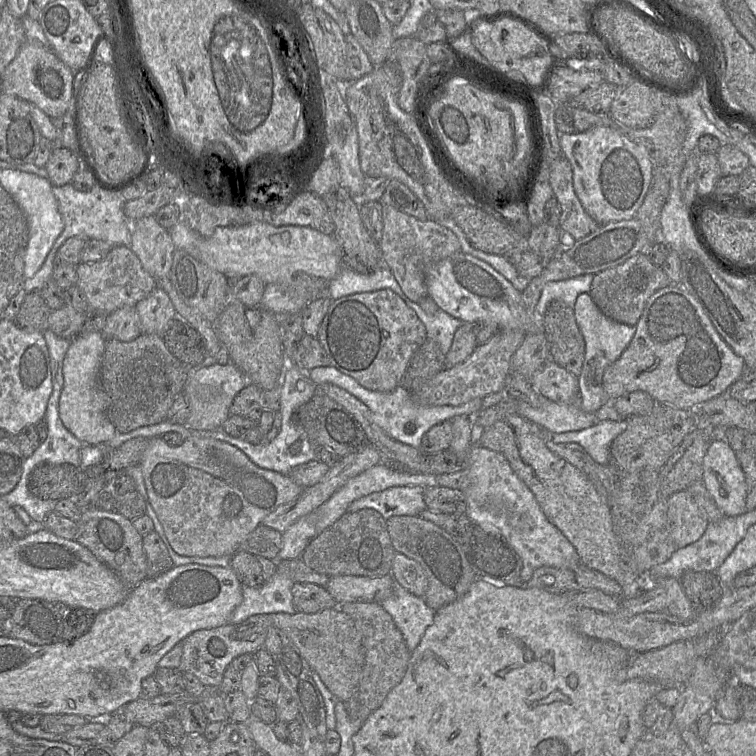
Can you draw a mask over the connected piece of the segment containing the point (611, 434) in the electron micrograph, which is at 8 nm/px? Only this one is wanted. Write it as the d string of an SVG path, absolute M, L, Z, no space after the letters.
M622 418L619 421L598 421L592 426L579 431L545 432L545 441L551 440L555 444L577 443L595 462L601 465L610 465L611 443L626 429L626 426L627 418Z

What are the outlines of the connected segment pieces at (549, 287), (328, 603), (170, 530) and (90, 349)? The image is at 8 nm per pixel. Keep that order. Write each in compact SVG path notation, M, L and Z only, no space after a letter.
M584 274L546 283L535 306L537 327L534 330L542 330L542 318L552 300L562 300L574 309L577 297L582 293L589 293L593 277L593 274Z
M295 582L292 587L293 605L296 612L312 614L337 607L337 603L322 586L313 583Z
M161 437L150 438L139 465L151 505L171 547L188 557L232 556L266 516L304 490L288 475L260 468L239 448L213 438L190 437L179 446L170 446Z
M102 332L78 334L71 338L63 361L64 385L58 404L59 417L66 429L86 445L106 445L117 433L106 414L108 397L99 385L105 341Z

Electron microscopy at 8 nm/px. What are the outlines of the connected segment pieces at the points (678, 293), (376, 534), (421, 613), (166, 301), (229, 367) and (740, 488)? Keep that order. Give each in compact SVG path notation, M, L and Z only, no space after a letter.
M670 285L657 290L647 301L643 313L635 326L635 334L623 351L621 356L611 365L609 365L603 374L602 386L612 402L615 399L629 394L634 391L643 391L648 393L657 403L667 404L679 409L694 410L702 403L723 394L727 389L736 382L746 372L744 359L737 355L734 350L726 343L715 329L709 317L703 311L700 303L688 293L681 285Z
M364 508L344 513L331 526L317 534L300 559L315 572L327 576L379 577L391 573L394 553L386 519L376 510Z
M395 581L392 594L380 605L390 614L412 652L419 645L427 627L433 623L435 610L422 597L412 595Z
M157 286L146 298L135 305L142 334L163 336L170 323L177 318L168 294Z
M233 363L211 366L199 366L190 369L190 375L182 393L189 405L190 415L185 425L196 431L214 431L220 429L229 417L229 409L236 395L247 386L244 373Z
M713 439L703 461L703 481L724 517L747 512L747 486L736 452L727 441Z

